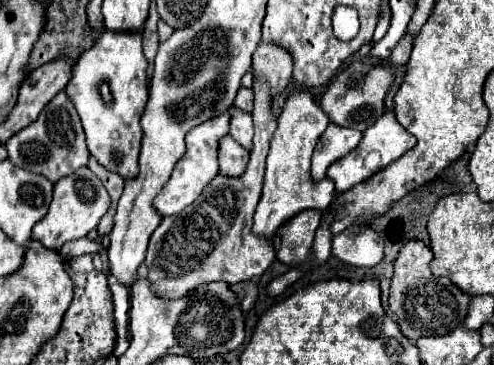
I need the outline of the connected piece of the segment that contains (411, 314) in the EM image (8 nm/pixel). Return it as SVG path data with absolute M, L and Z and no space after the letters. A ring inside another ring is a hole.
M408 241L402 249L398 259L394 261L394 277L390 283L390 299L388 307L398 317L400 331L410 339L416 341L428 335L446 335L448 331L460 327L466 319L466 307L470 295L458 291L458 287L446 277L434 277L430 271L432 249L422 241Z

